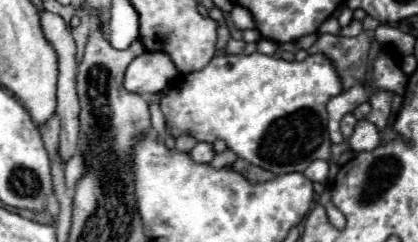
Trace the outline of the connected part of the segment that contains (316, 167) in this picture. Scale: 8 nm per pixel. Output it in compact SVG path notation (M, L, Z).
M317 160L317 162L311 162L305 172L303 172L311 182L321 182L325 184L327 182L327 174L329 174L329 164L325 160Z

